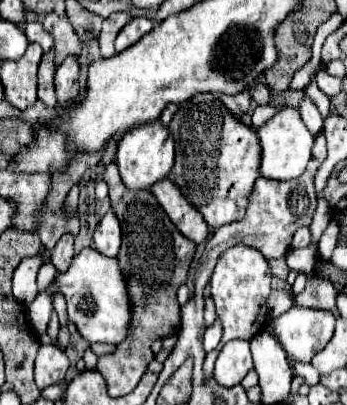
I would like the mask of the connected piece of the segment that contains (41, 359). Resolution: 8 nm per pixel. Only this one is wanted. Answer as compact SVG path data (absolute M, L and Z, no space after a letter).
M41 345L35 359L35 383L39 389L45 389L55 383L63 383L69 359L65 351L57 345Z

